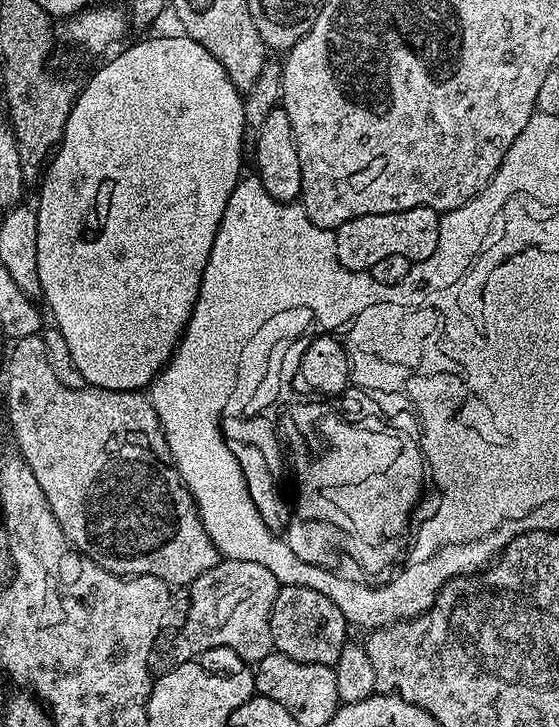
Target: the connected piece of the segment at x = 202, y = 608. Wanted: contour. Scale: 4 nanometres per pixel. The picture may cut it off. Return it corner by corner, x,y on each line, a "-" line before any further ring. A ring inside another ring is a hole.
221,559
206,574
199,576
187,589
188,617
180,636
192,652
208,652
211,648
233,648
244,662
266,658
272,651
270,614
274,610
274,598
280,593
279,580
258,566
258,562

